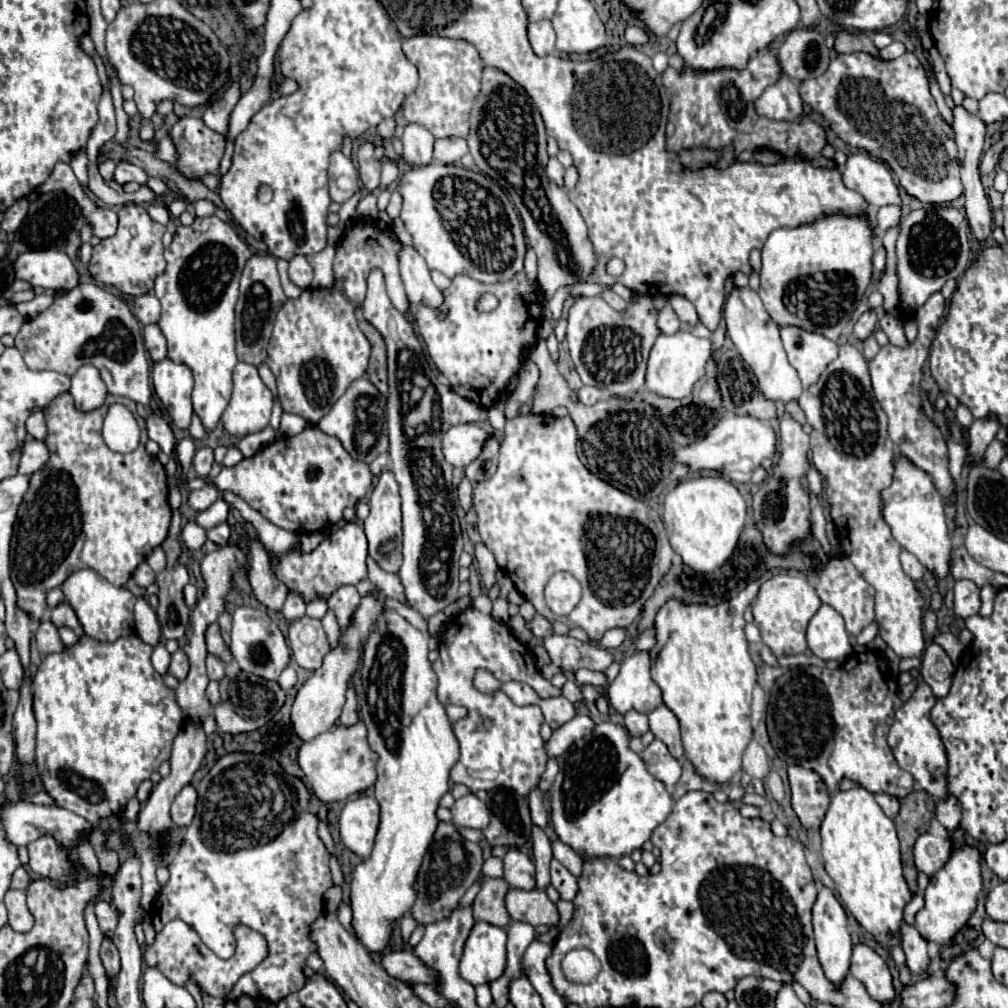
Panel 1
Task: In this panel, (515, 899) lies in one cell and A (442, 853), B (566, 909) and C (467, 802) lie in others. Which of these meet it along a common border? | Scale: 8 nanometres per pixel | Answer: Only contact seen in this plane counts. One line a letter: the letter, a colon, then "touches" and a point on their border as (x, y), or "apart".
A: apart
B: touches (557, 913)
C: apart

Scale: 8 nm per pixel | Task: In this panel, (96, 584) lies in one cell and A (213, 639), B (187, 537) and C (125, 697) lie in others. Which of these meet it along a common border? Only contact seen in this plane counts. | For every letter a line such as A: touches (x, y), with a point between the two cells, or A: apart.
A: apart
B: apart
C: touches (105, 640)

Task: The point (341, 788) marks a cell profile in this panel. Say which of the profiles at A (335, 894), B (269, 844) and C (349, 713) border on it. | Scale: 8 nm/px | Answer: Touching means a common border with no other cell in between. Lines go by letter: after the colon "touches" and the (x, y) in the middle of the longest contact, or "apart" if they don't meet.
A: apart
B: touches (307, 786)
C: touches (348, 727)

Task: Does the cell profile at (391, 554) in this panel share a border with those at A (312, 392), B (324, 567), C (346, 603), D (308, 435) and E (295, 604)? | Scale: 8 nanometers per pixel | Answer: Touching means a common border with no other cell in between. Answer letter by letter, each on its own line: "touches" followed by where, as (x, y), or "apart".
A: apart
B: touches (366, 539)
C: apart
D: touches (372, 488)
E: apart

